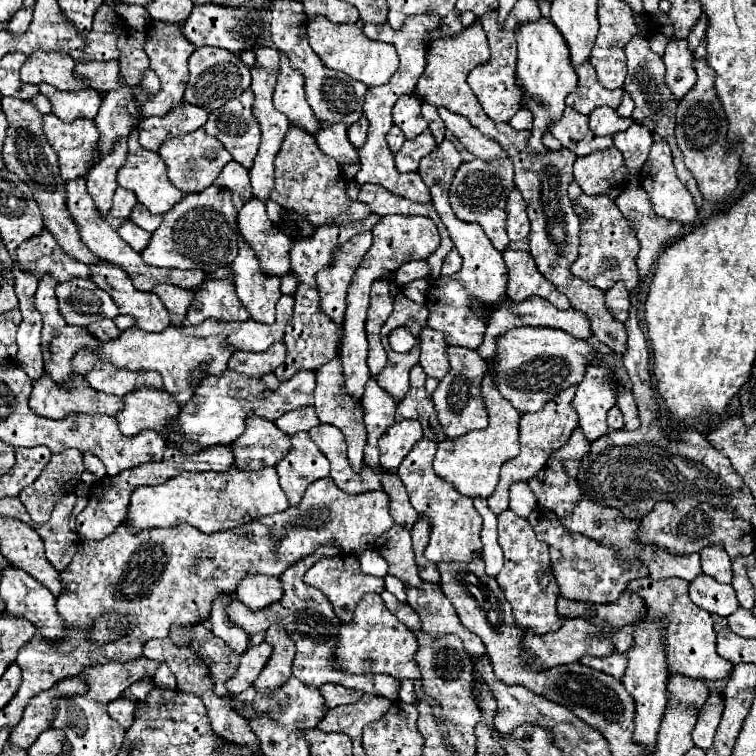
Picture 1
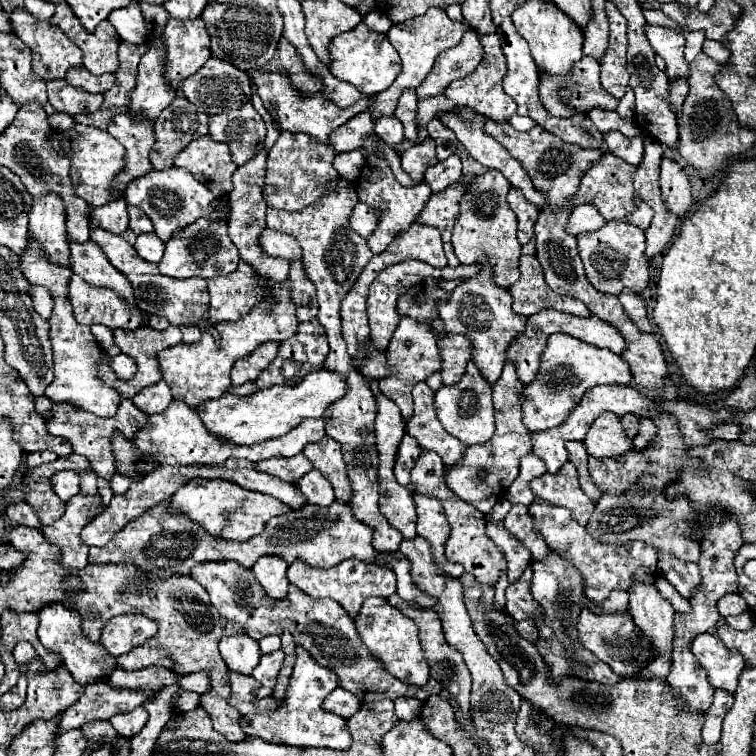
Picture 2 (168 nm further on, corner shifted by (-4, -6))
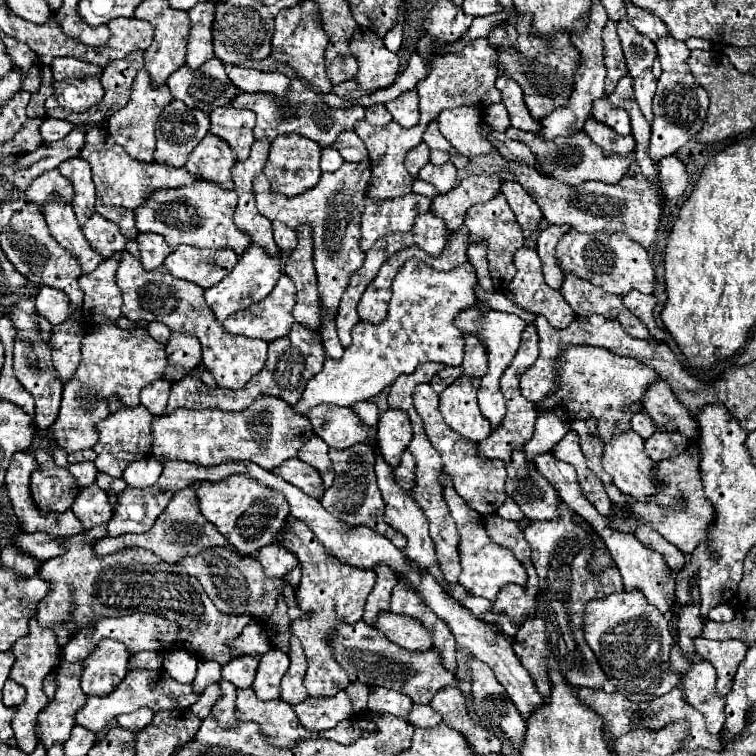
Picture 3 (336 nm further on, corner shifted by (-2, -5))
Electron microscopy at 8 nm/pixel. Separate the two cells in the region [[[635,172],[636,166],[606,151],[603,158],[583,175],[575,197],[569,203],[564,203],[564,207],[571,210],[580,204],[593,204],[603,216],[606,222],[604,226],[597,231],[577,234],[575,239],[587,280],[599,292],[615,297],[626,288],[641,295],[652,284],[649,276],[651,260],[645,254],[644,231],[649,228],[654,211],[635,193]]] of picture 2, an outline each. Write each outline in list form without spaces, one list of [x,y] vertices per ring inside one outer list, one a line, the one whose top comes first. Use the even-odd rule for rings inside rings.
[[[606,151],[603,158],[583,175],[579,189],[575,191],[575,197],[569,203],[564,203],[564,207],[574,210],[580,204],[593,204],[606,223],[610,220],[620,220],[620,222],[627,222],[627,224],[640,228],[641,231],[647,231],[654,211],[635,193],[633,182],[635,172],[636,166]]]
[[[610,220],[599,230],[577,234],[575,239],[585,277],[599,292],[618,297],[622,290],[629,288],[641,295],[648,286],[651,286],[649,276],[651,260],[645,254],[646,237],[640,228],[620,220]]]

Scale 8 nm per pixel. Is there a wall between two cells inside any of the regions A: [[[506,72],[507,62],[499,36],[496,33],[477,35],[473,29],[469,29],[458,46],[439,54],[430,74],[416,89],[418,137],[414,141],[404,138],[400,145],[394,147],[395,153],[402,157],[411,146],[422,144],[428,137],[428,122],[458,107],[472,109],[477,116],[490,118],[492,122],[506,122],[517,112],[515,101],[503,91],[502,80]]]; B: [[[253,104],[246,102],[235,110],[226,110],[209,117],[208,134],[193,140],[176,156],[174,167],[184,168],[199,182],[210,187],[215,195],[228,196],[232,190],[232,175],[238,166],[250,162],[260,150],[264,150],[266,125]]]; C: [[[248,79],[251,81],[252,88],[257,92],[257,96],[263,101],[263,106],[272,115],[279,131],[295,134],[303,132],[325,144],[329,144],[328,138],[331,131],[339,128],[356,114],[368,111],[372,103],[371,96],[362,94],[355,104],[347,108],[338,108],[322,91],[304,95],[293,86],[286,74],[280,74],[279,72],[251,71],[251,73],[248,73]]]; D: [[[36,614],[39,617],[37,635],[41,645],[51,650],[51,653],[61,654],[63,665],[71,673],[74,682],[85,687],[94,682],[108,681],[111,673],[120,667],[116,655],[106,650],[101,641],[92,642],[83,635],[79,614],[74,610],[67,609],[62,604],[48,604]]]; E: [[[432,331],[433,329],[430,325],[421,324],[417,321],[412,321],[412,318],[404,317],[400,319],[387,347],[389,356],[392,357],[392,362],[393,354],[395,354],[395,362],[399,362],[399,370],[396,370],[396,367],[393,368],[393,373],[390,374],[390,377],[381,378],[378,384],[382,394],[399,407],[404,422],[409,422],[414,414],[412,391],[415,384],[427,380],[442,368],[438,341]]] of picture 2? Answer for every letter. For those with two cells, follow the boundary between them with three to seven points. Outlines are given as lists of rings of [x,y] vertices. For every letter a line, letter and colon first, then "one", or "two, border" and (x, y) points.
A: two, border (479, 35), (478, 41), (483, 53), (472, 72), (454, 79), (440, 93), (418, 99)
B: two, border (207, 134), (216, 141), (223, 142), (228, 147), (232, 161), (237, 166)
C: one
D: one
E: one

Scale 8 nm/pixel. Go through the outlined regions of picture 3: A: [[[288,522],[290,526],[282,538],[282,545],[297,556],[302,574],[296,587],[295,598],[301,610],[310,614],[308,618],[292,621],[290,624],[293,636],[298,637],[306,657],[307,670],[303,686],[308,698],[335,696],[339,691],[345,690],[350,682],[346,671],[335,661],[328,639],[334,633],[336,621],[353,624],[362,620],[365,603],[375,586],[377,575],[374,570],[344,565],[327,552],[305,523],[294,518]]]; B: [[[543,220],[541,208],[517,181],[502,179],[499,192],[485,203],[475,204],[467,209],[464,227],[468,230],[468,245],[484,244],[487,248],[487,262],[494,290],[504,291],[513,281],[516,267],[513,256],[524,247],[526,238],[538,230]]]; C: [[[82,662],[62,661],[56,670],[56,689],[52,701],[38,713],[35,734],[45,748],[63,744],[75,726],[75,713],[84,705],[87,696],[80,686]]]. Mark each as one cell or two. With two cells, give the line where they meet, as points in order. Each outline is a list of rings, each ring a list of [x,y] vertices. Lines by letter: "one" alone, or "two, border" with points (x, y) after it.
A: one
B: two, border (500, 190), (513, 214), (525, 238)
C: one

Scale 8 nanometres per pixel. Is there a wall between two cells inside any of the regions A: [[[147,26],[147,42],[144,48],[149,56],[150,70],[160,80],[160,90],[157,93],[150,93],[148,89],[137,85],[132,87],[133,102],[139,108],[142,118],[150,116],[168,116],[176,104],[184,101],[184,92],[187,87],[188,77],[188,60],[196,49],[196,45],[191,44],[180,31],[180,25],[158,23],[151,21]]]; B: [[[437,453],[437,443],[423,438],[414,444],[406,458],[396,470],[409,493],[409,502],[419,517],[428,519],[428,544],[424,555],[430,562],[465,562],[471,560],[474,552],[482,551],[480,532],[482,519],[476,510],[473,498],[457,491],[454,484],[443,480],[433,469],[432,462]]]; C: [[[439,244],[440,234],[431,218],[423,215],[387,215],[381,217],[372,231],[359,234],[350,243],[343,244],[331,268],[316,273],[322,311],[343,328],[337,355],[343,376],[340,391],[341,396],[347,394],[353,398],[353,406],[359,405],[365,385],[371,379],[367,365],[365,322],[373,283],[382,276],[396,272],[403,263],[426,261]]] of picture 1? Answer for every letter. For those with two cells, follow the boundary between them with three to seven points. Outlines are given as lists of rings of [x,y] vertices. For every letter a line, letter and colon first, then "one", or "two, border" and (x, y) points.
A: one
B: one
C: two, border (372, 231), (370, 245), (355, 268), (348, 287), (342, 325)

